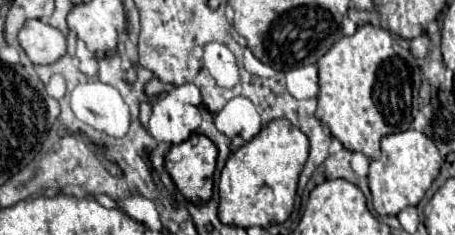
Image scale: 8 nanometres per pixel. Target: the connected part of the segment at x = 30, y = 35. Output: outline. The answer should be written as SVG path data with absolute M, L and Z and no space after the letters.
M28 19L24 23L18 41L34 65L50 65L66 53L64 35L38 19Z

